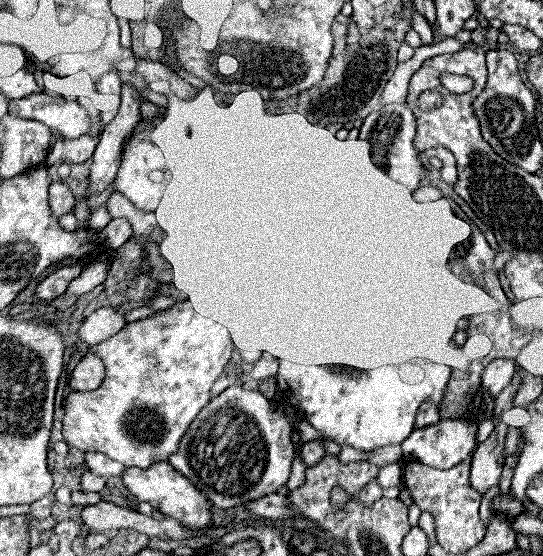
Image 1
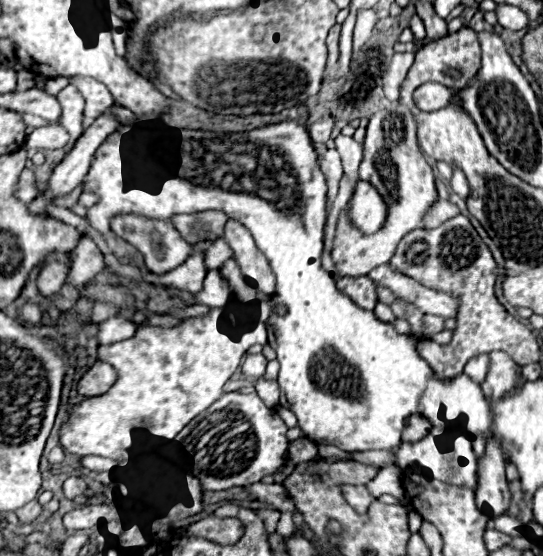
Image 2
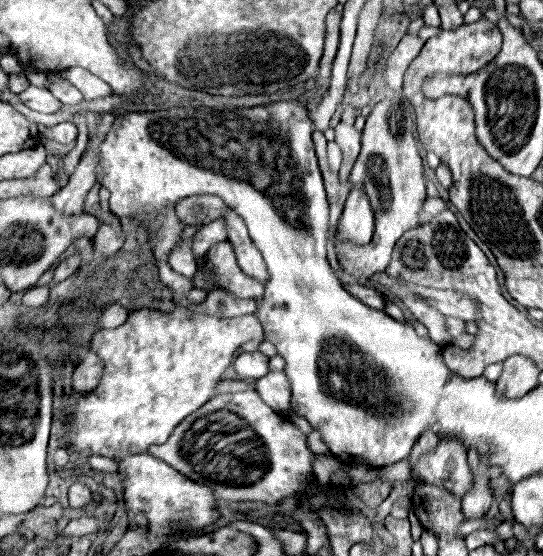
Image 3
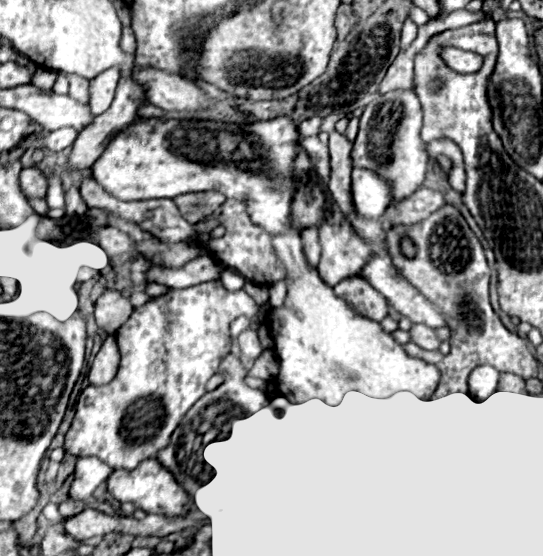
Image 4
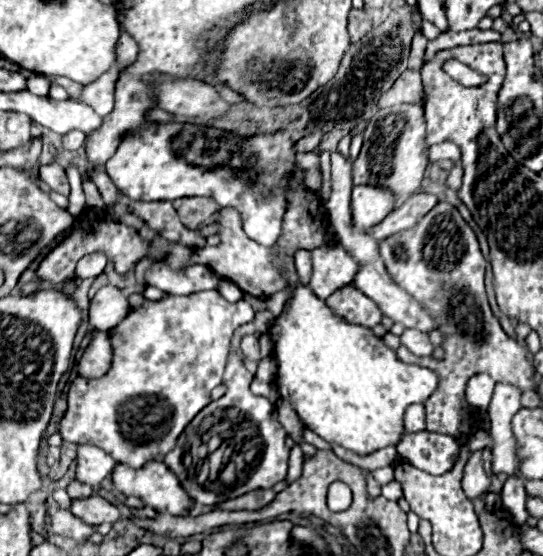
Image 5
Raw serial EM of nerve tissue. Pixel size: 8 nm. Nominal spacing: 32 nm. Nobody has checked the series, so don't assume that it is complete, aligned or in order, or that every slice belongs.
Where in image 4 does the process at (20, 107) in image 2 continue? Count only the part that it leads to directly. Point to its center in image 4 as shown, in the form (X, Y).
(54, 111)

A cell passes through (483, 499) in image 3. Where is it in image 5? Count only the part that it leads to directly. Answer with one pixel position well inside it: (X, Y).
(477, 476)

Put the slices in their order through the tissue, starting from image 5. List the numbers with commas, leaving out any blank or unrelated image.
5, 4, 1, 2, 3

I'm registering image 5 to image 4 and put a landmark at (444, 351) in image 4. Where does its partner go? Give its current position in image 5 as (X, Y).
(440, 357)

